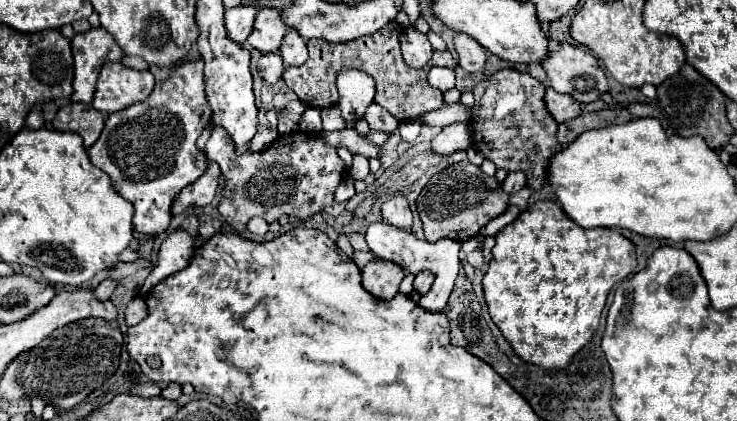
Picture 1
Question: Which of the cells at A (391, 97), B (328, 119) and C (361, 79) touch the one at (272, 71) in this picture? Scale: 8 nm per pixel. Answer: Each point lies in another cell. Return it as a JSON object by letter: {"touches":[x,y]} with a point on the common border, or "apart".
{"A":{"touches":[282,74]},"B":"apart","C":"apart"}

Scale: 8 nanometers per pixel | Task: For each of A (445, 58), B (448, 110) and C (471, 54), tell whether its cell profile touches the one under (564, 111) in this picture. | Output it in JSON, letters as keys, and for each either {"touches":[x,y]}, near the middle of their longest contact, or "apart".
{"A":"apart","B":"apart","C":"apart"}

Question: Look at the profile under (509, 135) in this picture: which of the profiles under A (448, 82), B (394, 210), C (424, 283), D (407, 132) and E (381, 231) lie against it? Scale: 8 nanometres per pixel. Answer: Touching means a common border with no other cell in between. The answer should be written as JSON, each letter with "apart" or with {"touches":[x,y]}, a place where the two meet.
{"A":"apart","B":"apart","C":"apart","D":"apart","E":"apart"}

